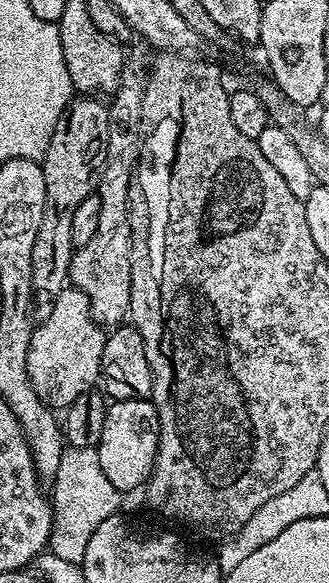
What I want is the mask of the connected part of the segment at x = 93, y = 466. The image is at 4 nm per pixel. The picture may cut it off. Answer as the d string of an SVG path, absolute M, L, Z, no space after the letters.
M77 447L64 448L61 455L61 467L57 467L57 475L50 490L51 503L51 539L49 552L65 559L66 562L82 566L89 538L105 519L116 516L120 512L119 497L121 491L109 483L105 471L101 471L98 448Z

